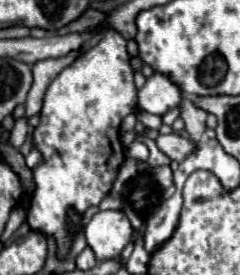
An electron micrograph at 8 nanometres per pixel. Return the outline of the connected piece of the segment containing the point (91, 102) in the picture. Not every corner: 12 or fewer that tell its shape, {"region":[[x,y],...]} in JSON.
{"region":[[116,30],[48,86],[28,210],[72,244],[66,210],[112,190],[138,108]]}

